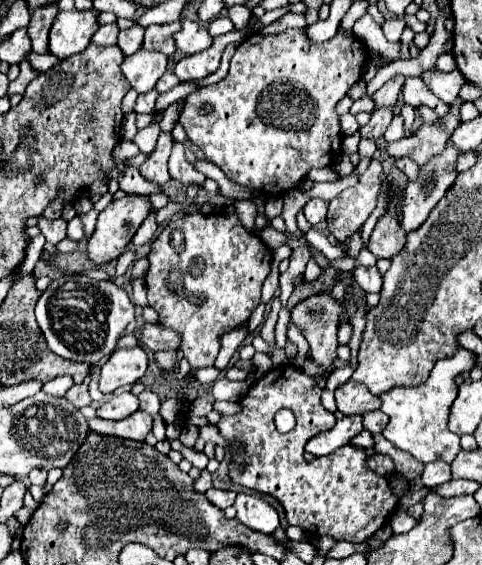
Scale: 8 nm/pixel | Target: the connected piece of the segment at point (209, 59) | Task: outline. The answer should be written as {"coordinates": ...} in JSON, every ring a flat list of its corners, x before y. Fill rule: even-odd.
{"coordinates":[[228,32,224,36,216,36,214,38,214,44,200,52,200,54,194,54,194,56,184,56,182,60,178,60,176,68,174,68,174,74,186,82,186,80,202,80,206,78,208,74,212,74,218,64,220,64,220,58,222,58,222,52,228,44,232,44,232,40,244,40,248,36,248,32]]}

